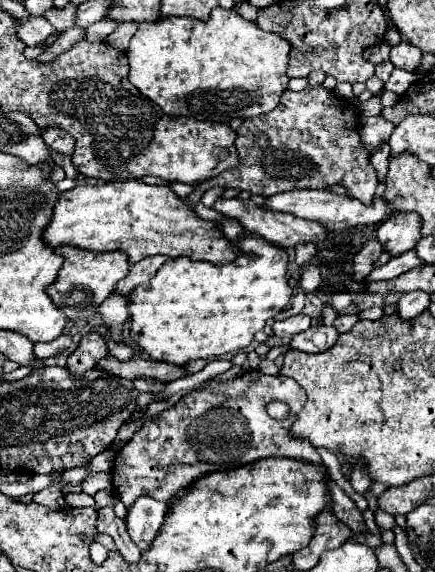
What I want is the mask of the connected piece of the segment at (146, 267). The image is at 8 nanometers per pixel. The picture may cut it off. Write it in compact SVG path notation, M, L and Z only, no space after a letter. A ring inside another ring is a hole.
M156 255L156 257L148 257L148 259L142 259L142 261L130 265L130 275L124 277L124 279L116 285L116 291L128 295L134 287L150 281L150 279L156 275L158 267L164 265L166 261L170 261L170 259L168 259L168 257L162 257L162 255Z

